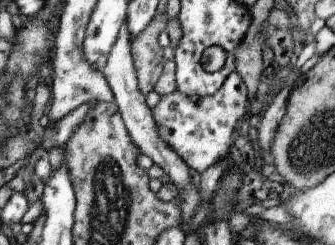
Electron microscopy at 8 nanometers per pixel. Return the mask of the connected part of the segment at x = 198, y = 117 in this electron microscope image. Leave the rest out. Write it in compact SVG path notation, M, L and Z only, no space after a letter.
M233 70L223 85L212 96L187 99L177 90L161 97L151 113L162 140L185 162L188 168L200 175L217 164L232 149L234 125L247 108L246 87L240 75Z

